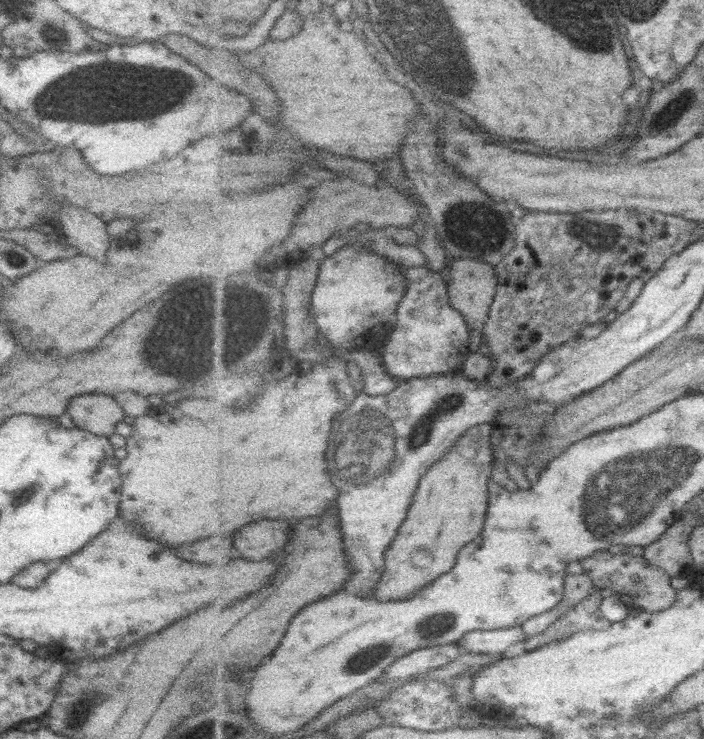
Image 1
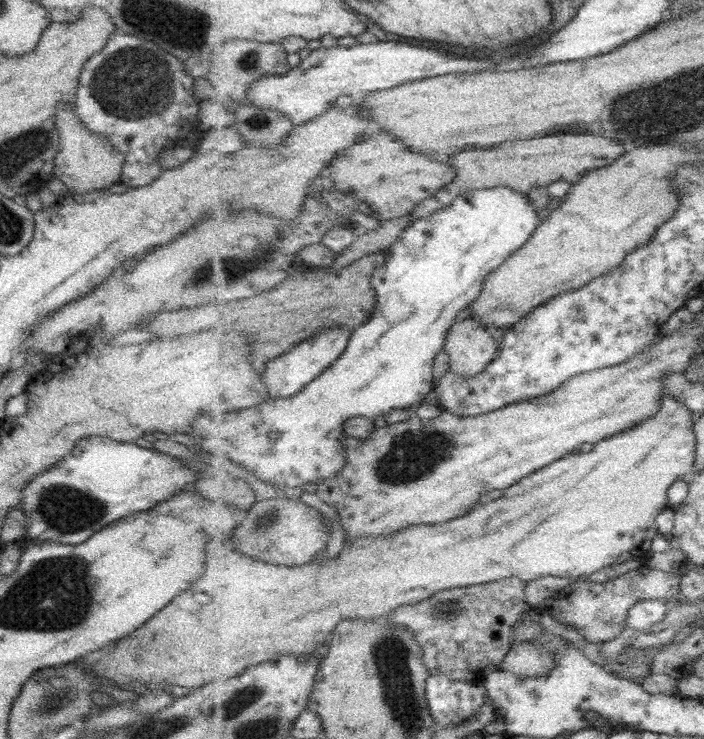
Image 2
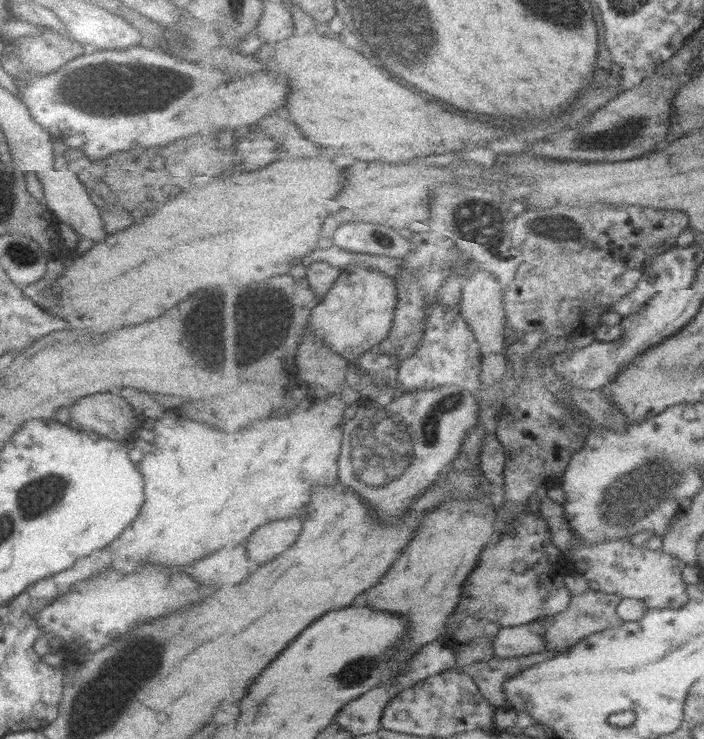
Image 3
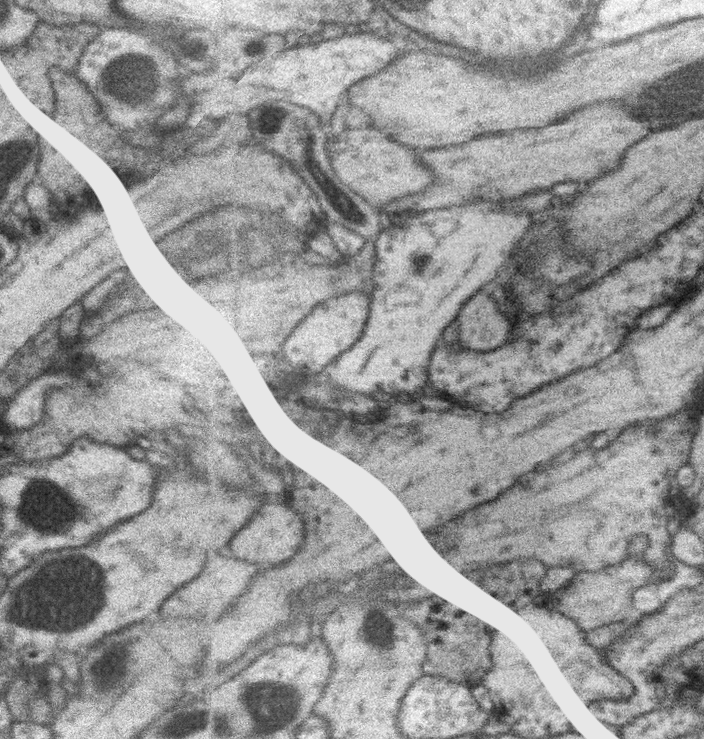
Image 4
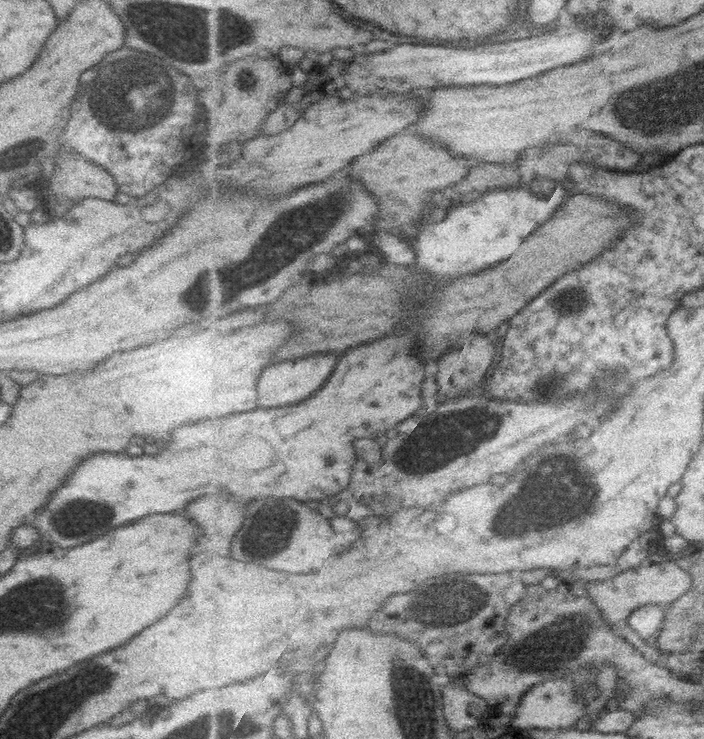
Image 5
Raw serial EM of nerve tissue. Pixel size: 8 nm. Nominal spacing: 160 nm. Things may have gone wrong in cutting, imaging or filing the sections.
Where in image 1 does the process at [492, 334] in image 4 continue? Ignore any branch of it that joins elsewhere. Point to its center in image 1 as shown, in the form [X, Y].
[473, 287]

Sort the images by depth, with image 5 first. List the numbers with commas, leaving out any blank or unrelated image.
5, 2, 4, 3, 1

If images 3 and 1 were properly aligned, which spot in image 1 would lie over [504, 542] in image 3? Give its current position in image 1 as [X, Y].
[493, 540]

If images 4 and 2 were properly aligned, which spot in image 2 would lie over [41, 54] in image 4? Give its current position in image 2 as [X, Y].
[43, 51]

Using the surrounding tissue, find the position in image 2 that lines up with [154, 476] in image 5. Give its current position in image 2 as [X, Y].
[159, 468]

